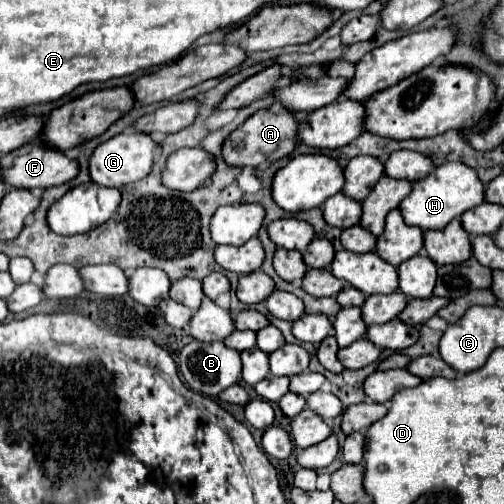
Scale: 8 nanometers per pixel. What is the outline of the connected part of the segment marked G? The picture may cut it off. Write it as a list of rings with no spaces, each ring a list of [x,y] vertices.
[[[132,130],[116,134],[114,138],[96,146],[96,150],[92,152],[92,156],[88,160],[90,180],[100,186],[108,186],[108,188],[122,188],[126,184],[138,182],[140,178],[148,176],[148,172],[152,168],[152,158],[154,158],[156,146],[158,144],[152,142],[148,134],[140,134],[140,132],[132,132]]]

